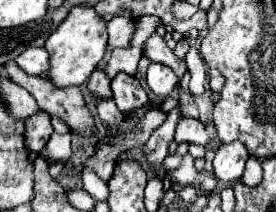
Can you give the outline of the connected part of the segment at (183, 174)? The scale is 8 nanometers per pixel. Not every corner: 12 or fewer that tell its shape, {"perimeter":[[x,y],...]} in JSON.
{"perimeter":[[184,155],[170,171],[174,185],[192,185],[198,171],[194,157]]}

